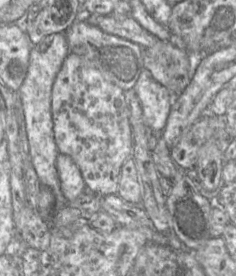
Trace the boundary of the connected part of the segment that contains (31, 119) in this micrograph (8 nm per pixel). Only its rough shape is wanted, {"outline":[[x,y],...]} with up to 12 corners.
{"outline":[[64,32],[34,46],[18,90],[31,163],[55,198],[68,204],[57,172],[53,83],[70,50]]}

